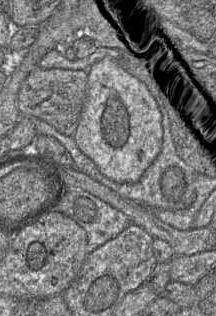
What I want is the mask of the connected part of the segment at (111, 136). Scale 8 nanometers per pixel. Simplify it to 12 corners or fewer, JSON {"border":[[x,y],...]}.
{"border":[[106,55],[73,138],[107,178],[137,182],[161,151],[145,85]]}

